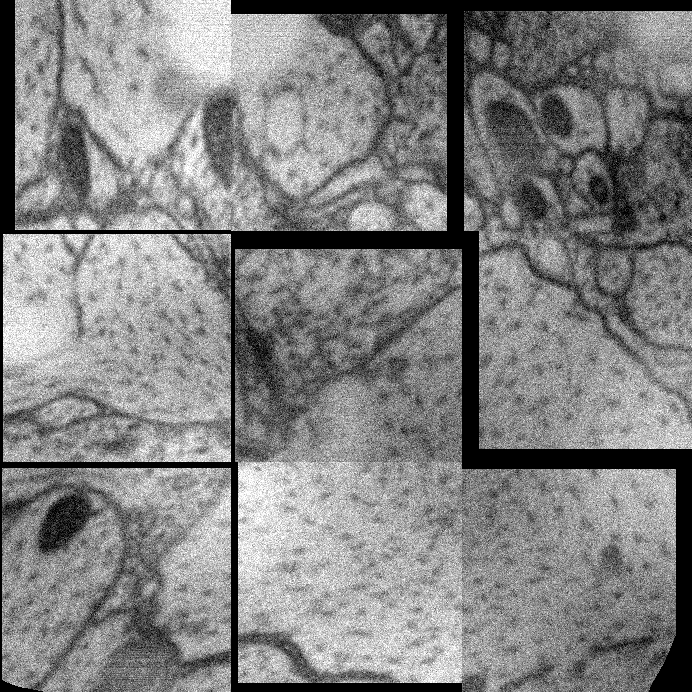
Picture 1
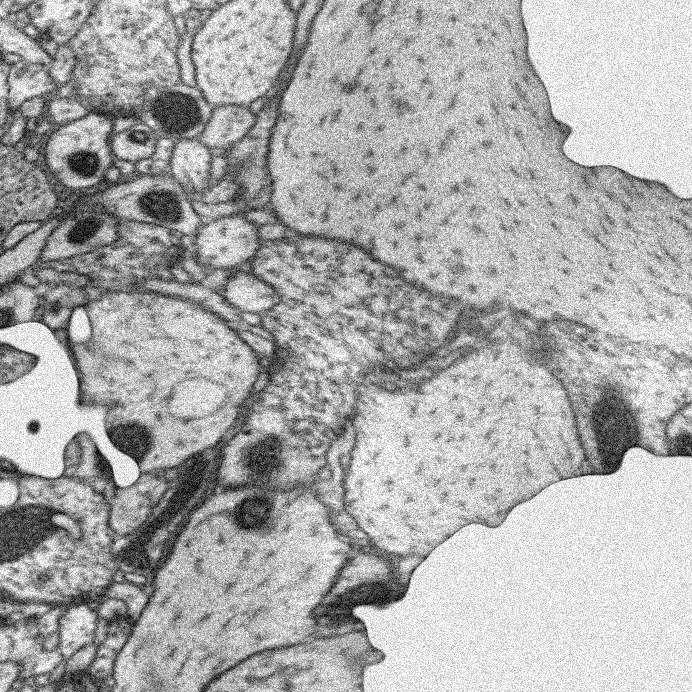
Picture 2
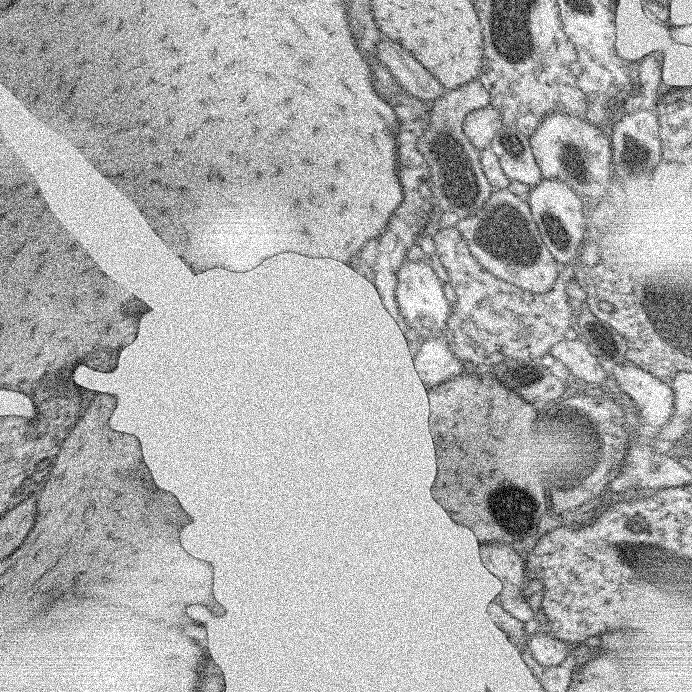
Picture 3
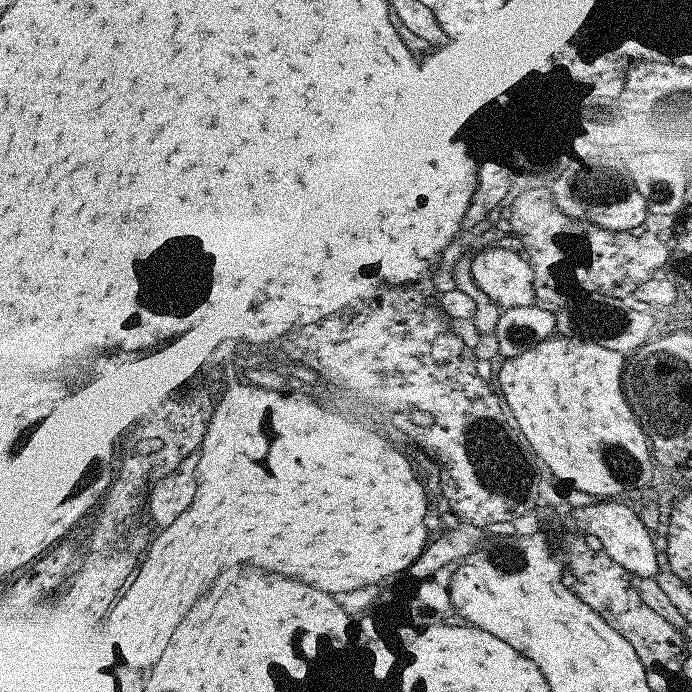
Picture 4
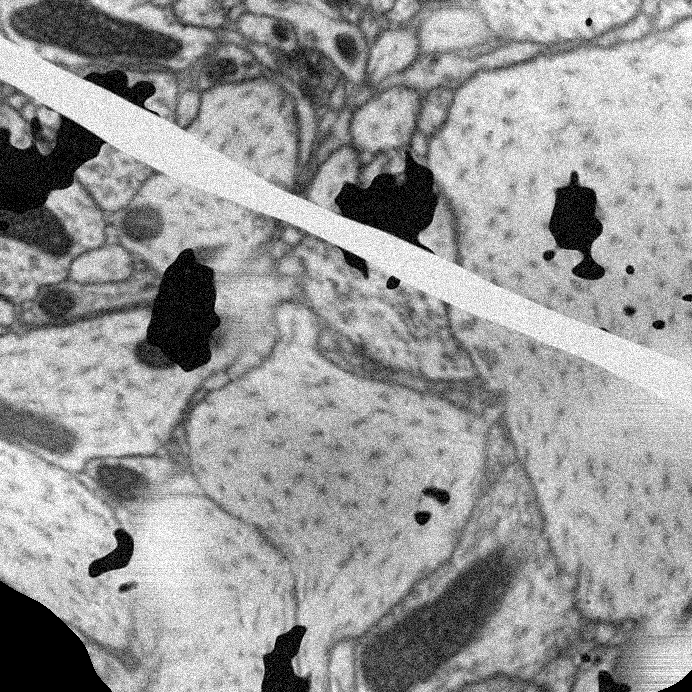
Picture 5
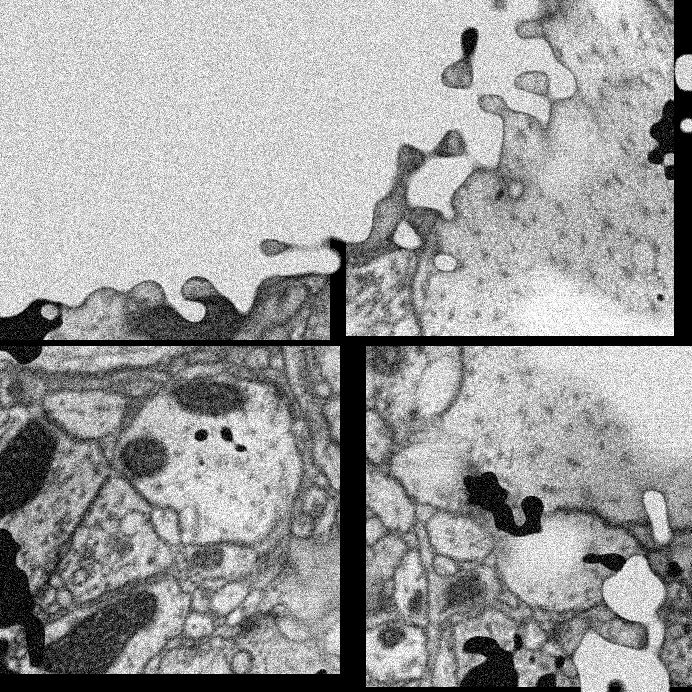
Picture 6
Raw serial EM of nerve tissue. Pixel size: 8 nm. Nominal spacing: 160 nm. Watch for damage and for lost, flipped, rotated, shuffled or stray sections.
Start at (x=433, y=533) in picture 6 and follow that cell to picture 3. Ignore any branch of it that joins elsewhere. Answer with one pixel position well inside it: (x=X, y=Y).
(x=414, y=77)

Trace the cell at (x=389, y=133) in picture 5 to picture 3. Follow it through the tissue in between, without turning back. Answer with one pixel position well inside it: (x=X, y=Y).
(x=421, y=295)

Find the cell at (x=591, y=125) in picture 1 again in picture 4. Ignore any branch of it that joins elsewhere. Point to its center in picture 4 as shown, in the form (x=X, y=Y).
(x=659, y=174)

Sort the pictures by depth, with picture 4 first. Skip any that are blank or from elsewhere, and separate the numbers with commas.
4, 3, 1, 2, 5, 6

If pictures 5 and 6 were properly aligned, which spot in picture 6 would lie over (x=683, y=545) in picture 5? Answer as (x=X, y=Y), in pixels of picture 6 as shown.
(x=561, y=31)

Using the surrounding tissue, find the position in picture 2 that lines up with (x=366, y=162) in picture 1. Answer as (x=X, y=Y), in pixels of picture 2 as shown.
(x=192, y=315)

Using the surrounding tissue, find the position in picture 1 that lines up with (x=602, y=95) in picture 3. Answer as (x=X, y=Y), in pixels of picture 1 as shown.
(x=684, y=118)

